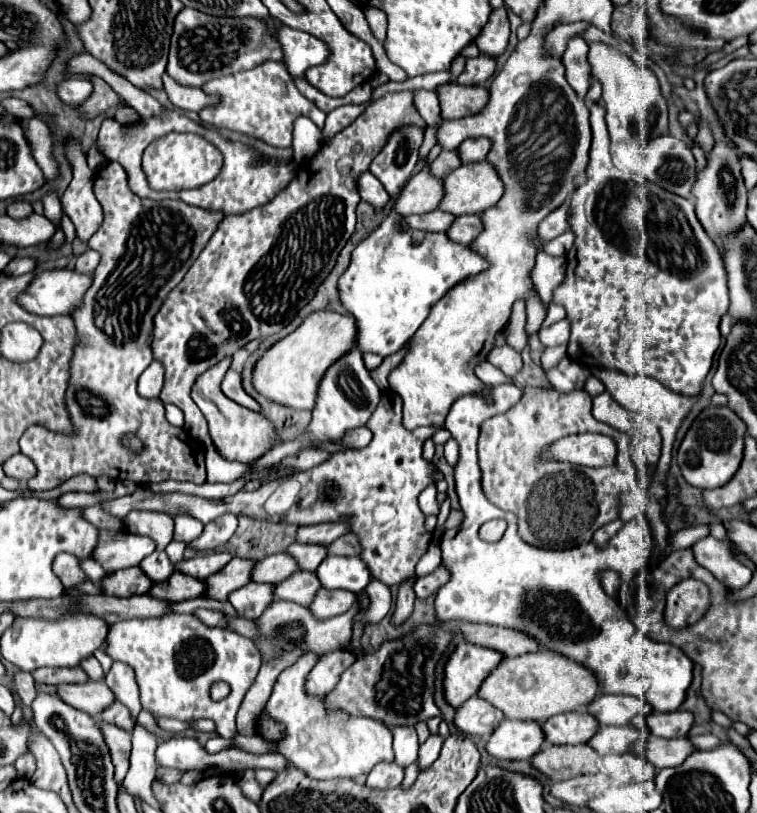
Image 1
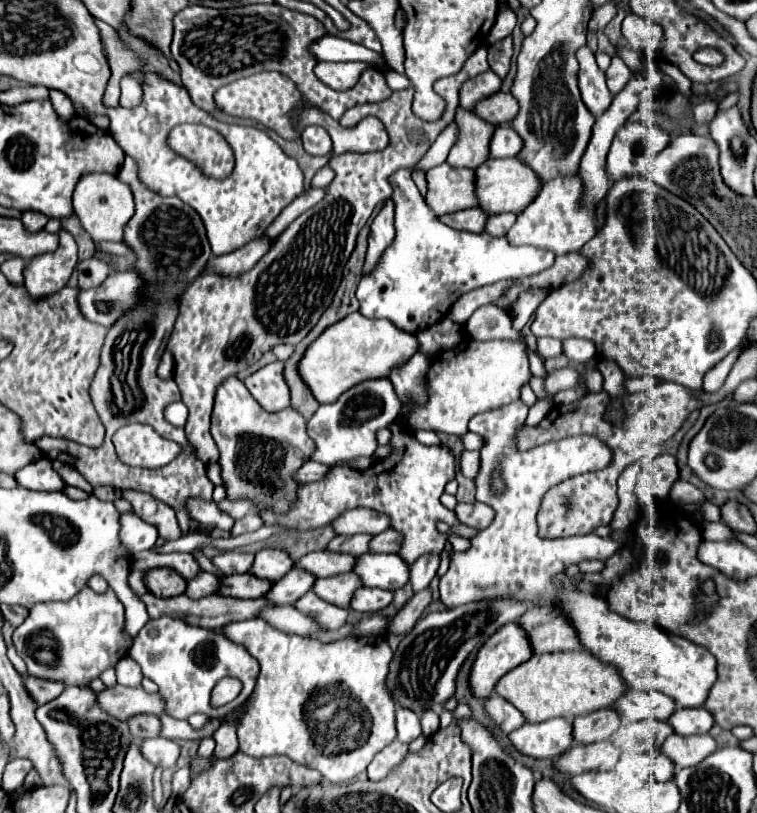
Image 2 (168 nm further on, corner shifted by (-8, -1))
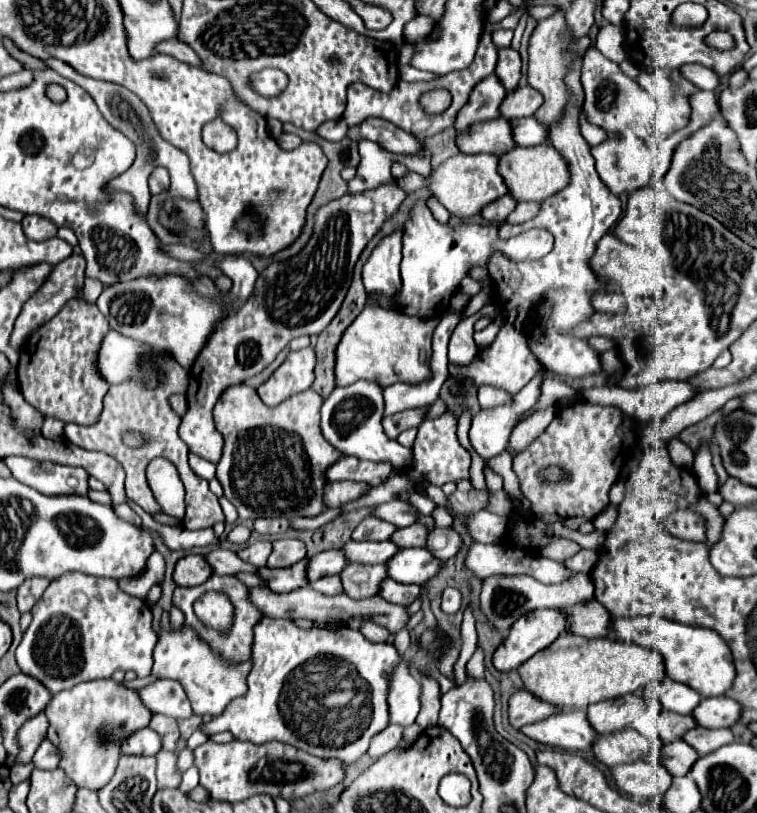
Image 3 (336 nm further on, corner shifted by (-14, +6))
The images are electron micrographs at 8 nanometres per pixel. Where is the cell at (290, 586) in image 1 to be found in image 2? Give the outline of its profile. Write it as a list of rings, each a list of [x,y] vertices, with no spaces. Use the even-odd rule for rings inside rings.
[[[349,572],[349,574],[331,576],[331,578],[319,578],[313,584],[313,592],[329,604],[349,608],[349,602],[353,598],[355,590],[361,586],[363,586],[361,578],[357,578],[357,574],[353,574],[353,572]]]

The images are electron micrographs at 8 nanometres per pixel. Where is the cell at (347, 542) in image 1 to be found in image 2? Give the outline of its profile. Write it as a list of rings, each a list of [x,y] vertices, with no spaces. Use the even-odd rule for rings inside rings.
[[[385,530],[383,534],[373,536],[369,544],[369,552],[399,552],[401,550],[401,534],[397,530]]]

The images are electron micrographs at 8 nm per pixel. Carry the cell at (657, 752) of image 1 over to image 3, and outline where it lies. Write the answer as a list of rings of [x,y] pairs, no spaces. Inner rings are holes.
[[[695,727],[683,735],[685,743],[691,743],[691,747],[703,757],[727,743],[733,741],[733,733],[729,729],[705,729]]]

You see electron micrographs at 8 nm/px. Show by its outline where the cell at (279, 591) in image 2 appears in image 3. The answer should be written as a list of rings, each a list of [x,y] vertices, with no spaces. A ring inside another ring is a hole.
[[[331,549],[331,551],[323,551],[323,553],[315,555],[315,557],[311,557],[309,563],[307,563],[307,571],[305,573],[307,573],[309,583],[315,583],[321,577],[341,573],[345,565],[347,565],[347,559],[345,559],[343,551]]]

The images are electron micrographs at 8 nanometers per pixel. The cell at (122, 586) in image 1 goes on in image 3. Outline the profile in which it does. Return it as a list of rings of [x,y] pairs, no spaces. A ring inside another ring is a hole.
[[[187,555],[177,561],[173,571],[173,581],[179,587],[195,587],[207,581],[211,575],[211,567],[207,567],[207,561],[201,555]]]

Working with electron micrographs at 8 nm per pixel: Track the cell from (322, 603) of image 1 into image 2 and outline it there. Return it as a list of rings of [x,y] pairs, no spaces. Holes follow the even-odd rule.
[[[363,586],[361,590],[355,592],[353,600],[351,600],[351,608],[357,612],[379,612],[383,608],[387,608],[393,600],[393,592],[391,590],[379,590],[379,588],[367,588]]]

